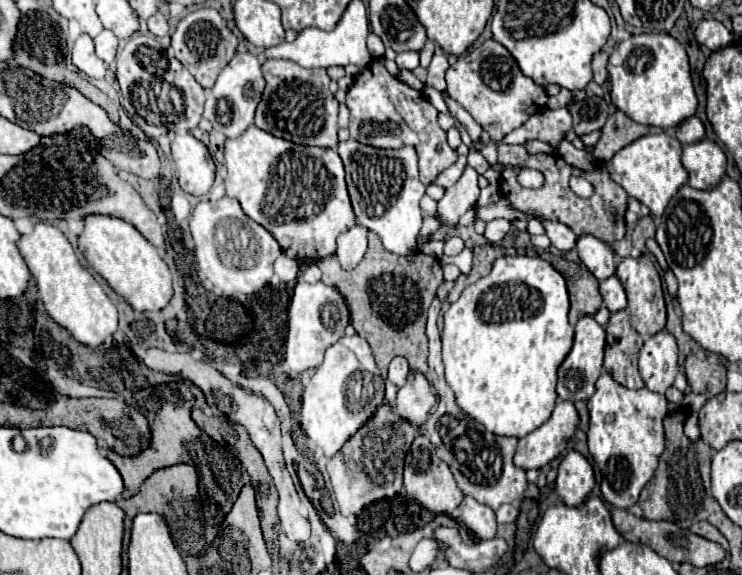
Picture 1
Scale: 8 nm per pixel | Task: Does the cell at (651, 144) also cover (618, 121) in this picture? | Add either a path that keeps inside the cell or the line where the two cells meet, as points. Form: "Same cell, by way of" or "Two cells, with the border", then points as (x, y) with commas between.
Two cells, with the border (599, 163), (610, 160), (621, 148), (636, 142), (641, 136), (650, 134), (651, 130)

